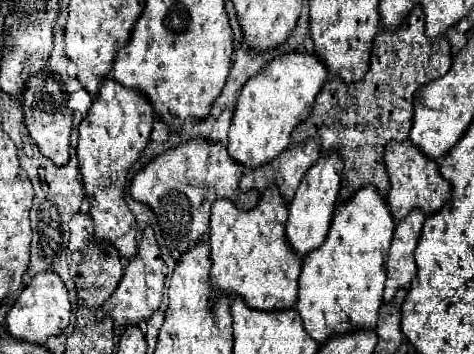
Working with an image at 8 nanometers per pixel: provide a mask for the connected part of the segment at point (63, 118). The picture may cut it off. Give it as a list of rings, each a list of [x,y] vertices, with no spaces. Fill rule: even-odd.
[[[40,70],[32,78],[28,78],[26,88],[22,92],[22,112],[26,128],[40,148],[40,152],[50,158],[56,166],[62,166],[68,162],[68,150],[70,150],[70,130],[72,130],[72,110],[66,106],[68,94],[66,94],[66,80],[60,74],[44,72]]]

